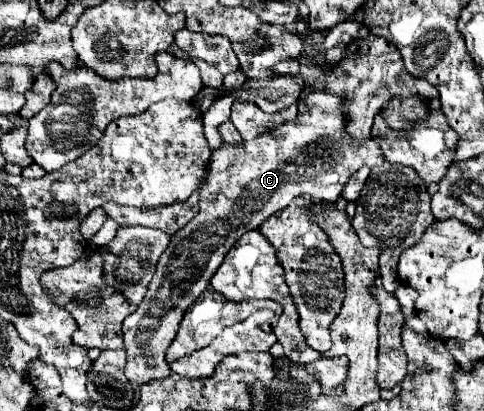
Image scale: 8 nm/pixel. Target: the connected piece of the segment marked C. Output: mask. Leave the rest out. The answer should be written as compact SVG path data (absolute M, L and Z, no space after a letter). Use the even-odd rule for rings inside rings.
M326 90L306 94L298 102L298 116L280 124L276 130L242 146L222 144L214 150L208 176L200 188L198 214L172 236L166 252L158 260L144 300L138 304L138 310L124 320L122 334L128 352L124 372L130 384L138 386L170 376L164 356L178 332L178 324L190 304L210 286L212 274L246 232L246 224L252 224L252 230L260 228L266 218L304 194L316 200L336 202L348 178L362 166L382 166L382 150L374 140L352 140L346 132L342 98Z

